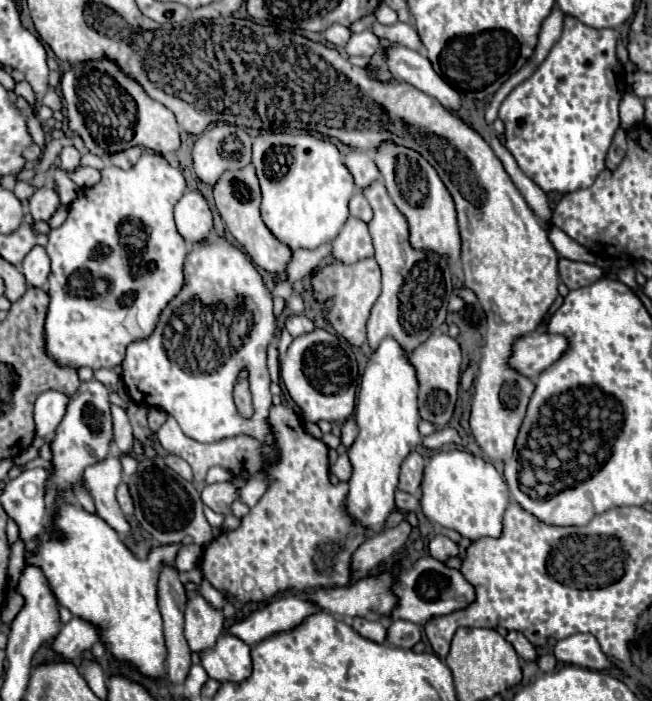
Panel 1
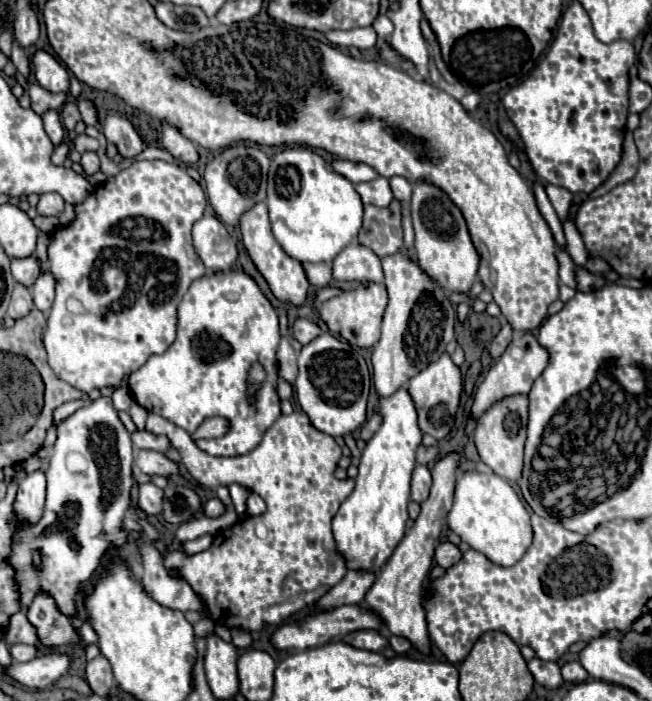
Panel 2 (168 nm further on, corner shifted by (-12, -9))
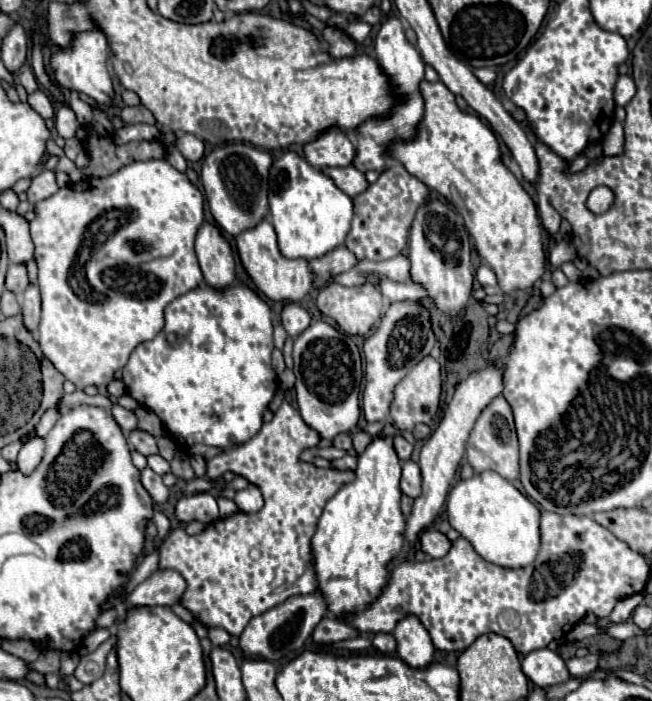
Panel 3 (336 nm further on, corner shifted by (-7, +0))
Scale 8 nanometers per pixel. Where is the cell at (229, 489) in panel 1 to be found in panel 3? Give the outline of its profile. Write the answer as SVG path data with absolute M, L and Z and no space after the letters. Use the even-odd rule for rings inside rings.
M207 492L185 496L175 506L175 518L179 522L183 522L183 524L189 524L193 520L211 524L211 522L215 522L219 518L217 500Z

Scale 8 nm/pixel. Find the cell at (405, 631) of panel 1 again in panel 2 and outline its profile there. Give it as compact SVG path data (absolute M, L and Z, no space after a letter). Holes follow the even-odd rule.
M392 635L392 637L390 637L390 647L392 647L398 655L404 655L404 653L408 653L408 651L412 649L412 643L410 643L408 639L404 639L404 637Z

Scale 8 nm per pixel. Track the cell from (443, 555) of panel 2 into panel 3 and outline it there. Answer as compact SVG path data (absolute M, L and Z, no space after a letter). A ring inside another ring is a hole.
M423 530L419 536L419 544L421 550L431 558L443 558L451 548L449 538L439 530Z

